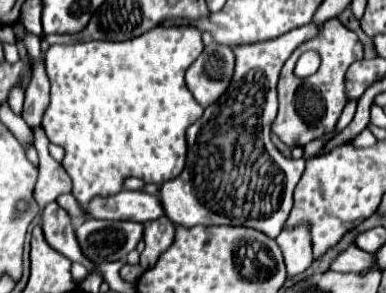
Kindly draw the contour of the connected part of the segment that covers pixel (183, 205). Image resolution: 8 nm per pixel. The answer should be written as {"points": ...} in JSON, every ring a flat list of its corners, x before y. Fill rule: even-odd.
{"points":[[315,23,297,27,281,39,233,47,237,67,233,83,223,99,209,105,205,115,187,131,189,155,185,171,161,185,165,215,185,229,203,225,241,225,275,239,293,207,293,189,299,183,305,161,285,159,269,143,269,129,277,115,277,81,283,63,291,53,319,35]]}

